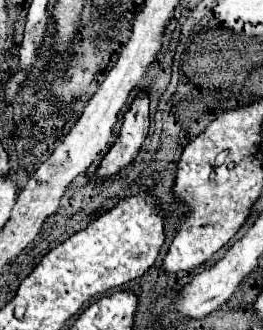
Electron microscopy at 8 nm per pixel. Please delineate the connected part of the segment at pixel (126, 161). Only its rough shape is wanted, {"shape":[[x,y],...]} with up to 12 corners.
{"shape":[[141,93],[125,113],[119,139],[95,179],[133,163],[149,131],[149,99]]}

